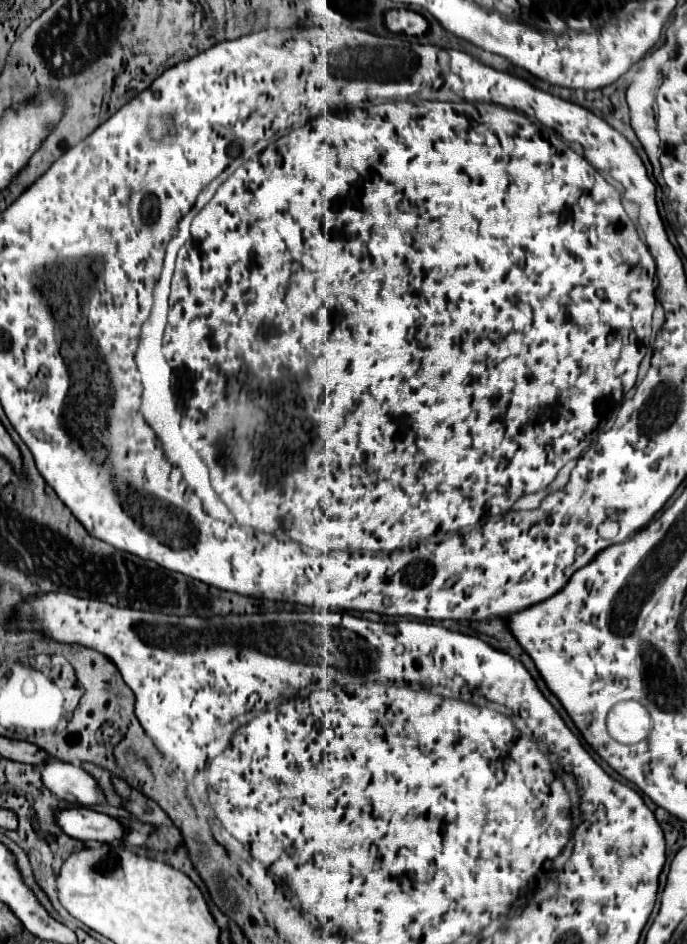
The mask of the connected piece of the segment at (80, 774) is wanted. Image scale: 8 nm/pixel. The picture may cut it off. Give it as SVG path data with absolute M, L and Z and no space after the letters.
M50 758L44 762L40 772L42 784L60 800L74 802L80 806L92 806L98 802L96 780L88 776L80 766Z

